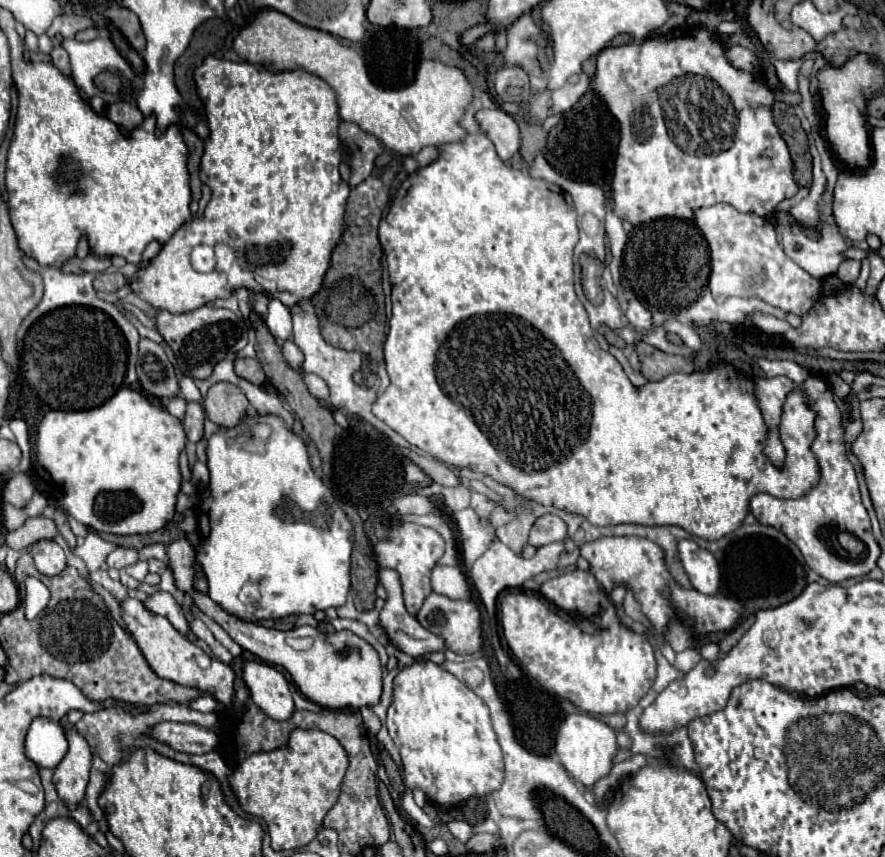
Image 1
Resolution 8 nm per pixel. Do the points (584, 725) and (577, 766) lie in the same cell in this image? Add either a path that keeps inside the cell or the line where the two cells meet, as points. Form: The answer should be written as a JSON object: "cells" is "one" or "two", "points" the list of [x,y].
{"cells":"one","points":[[577,746]]}

